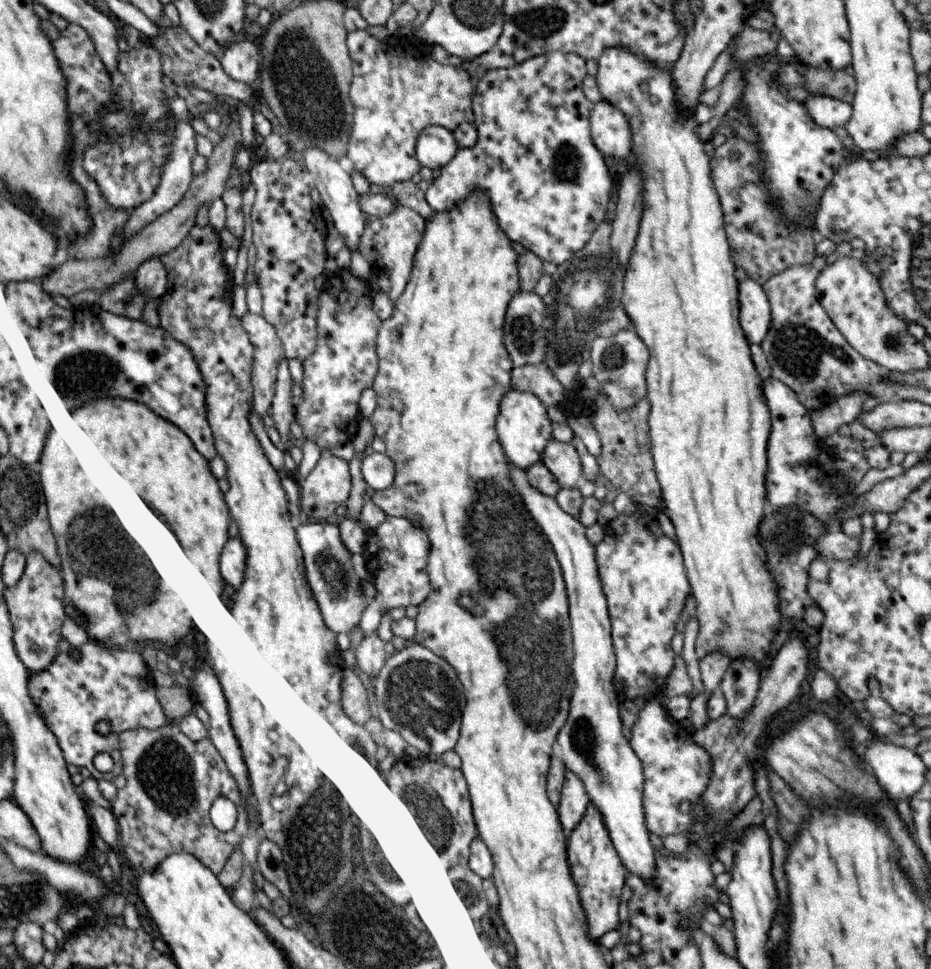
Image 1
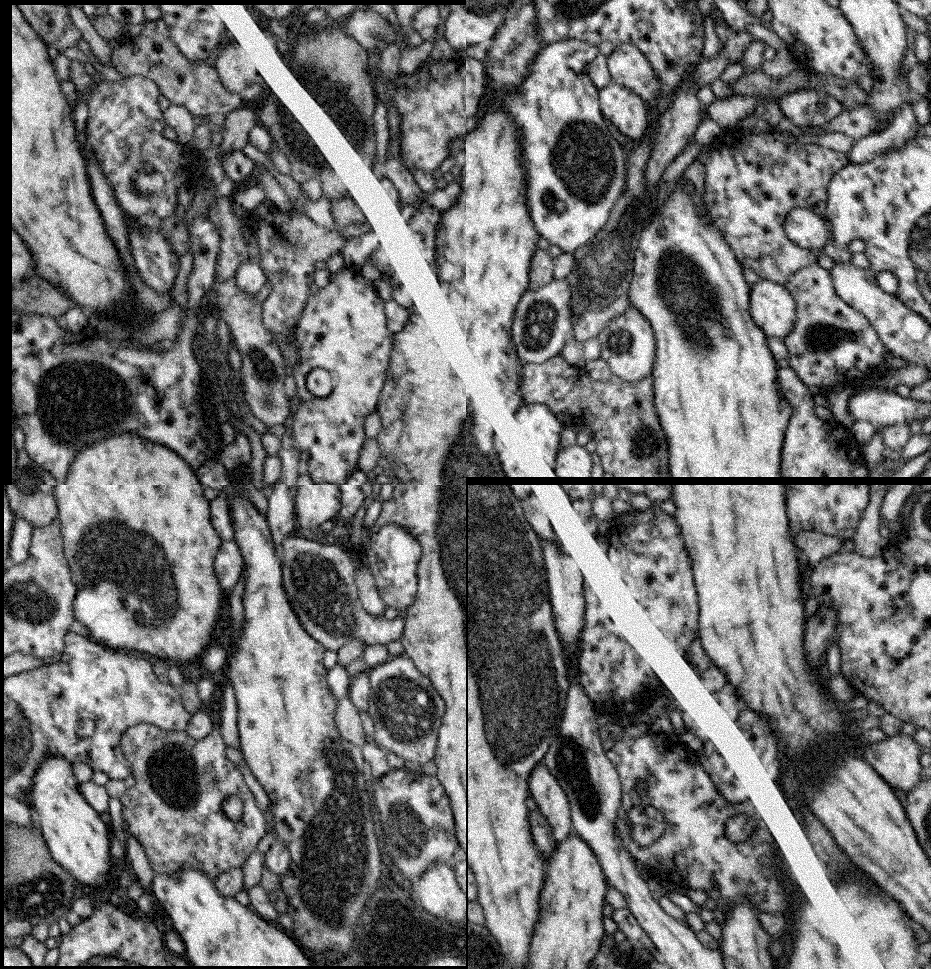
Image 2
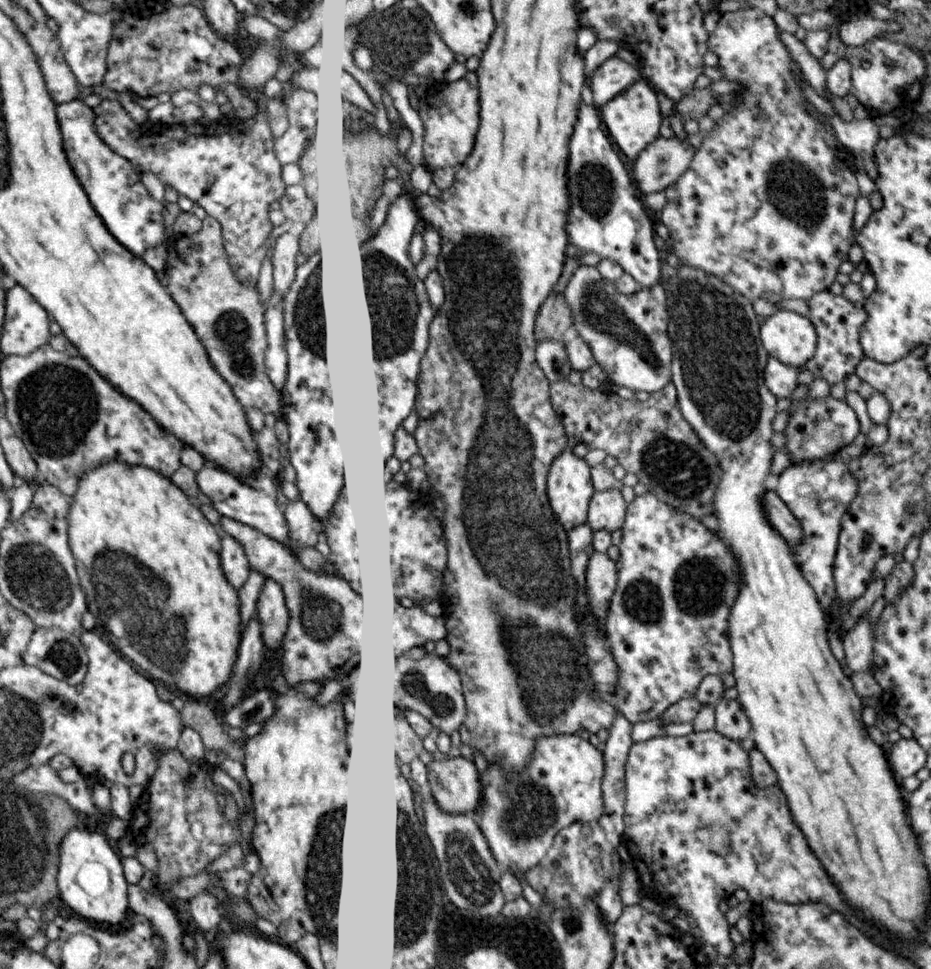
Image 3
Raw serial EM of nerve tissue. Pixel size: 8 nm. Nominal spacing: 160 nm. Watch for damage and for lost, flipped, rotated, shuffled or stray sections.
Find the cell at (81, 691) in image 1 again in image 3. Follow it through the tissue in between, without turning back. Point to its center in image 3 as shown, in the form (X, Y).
(19, 719)

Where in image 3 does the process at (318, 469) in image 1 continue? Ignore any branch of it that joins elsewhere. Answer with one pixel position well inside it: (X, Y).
(303, 529)

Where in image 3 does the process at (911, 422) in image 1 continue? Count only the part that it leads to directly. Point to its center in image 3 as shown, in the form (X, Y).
(818, 429)

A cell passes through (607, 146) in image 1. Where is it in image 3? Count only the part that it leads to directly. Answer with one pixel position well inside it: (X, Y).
(633, 120)

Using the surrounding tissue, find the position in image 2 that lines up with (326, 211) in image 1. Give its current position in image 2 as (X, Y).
(320, 227)

